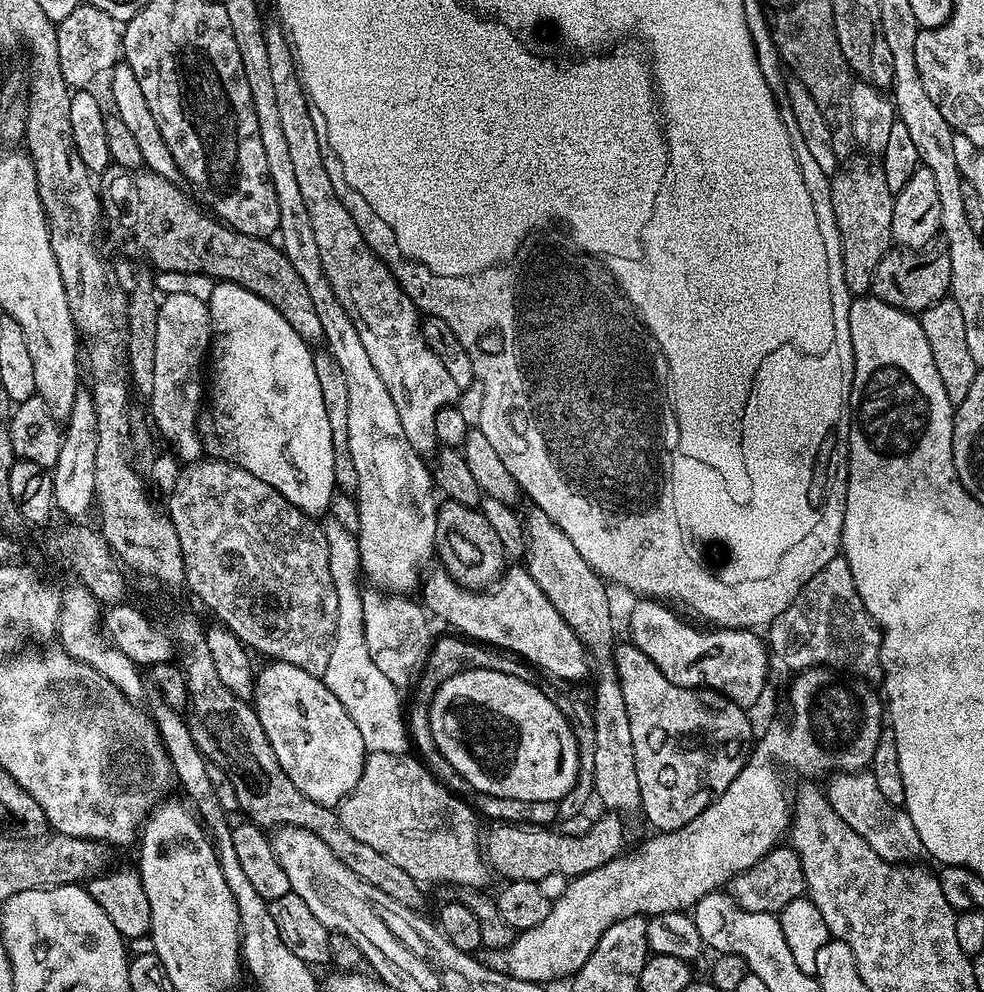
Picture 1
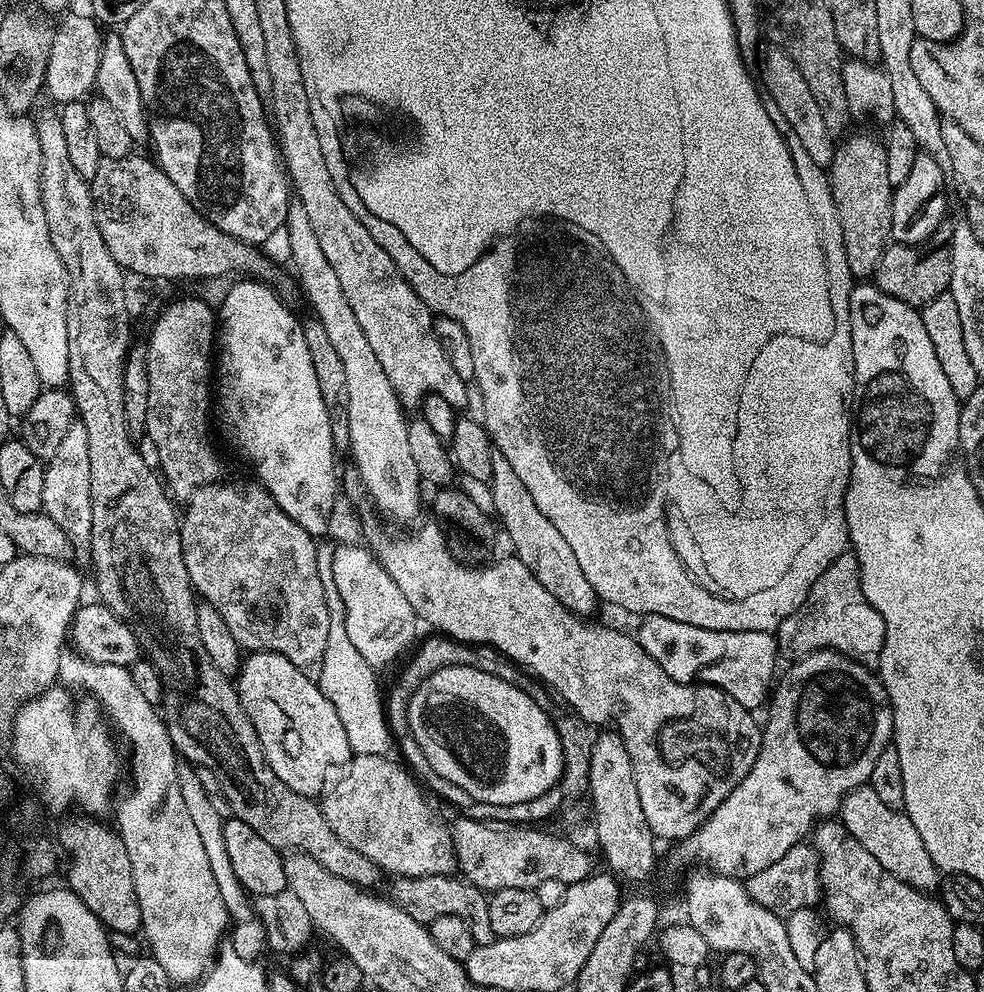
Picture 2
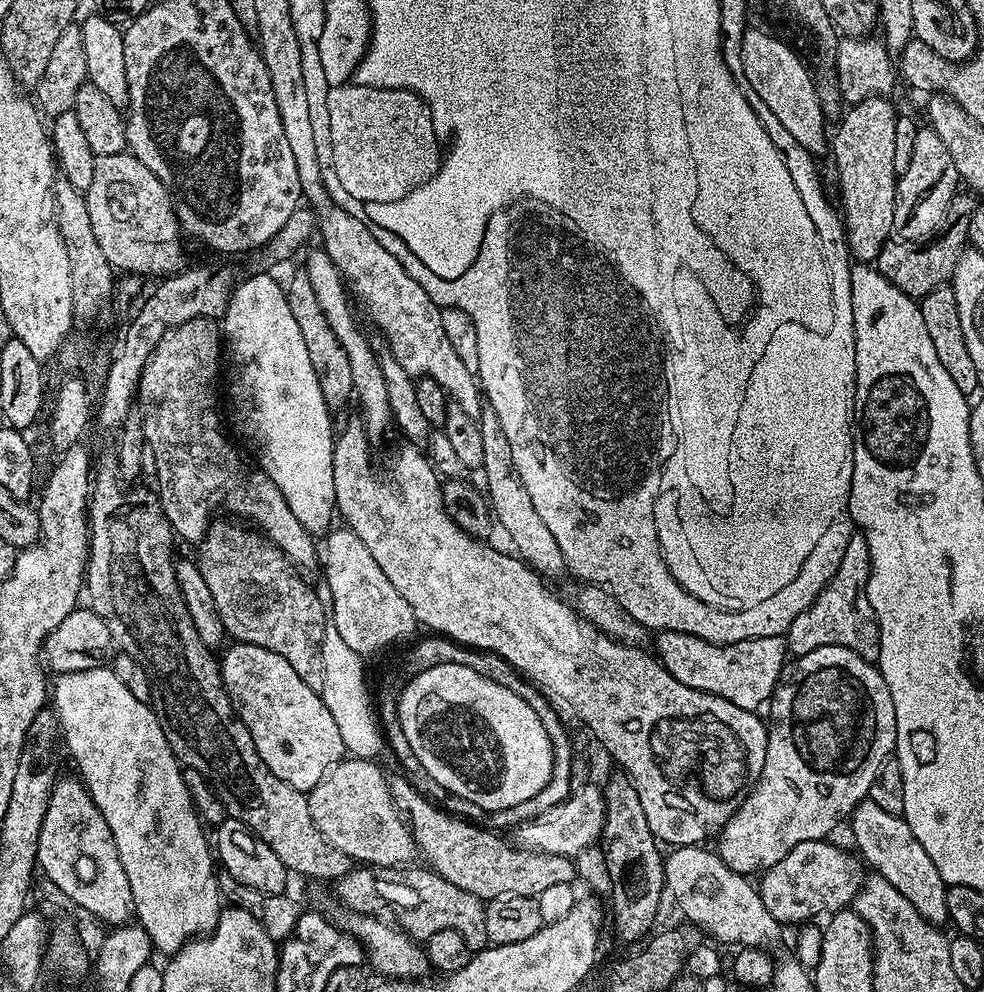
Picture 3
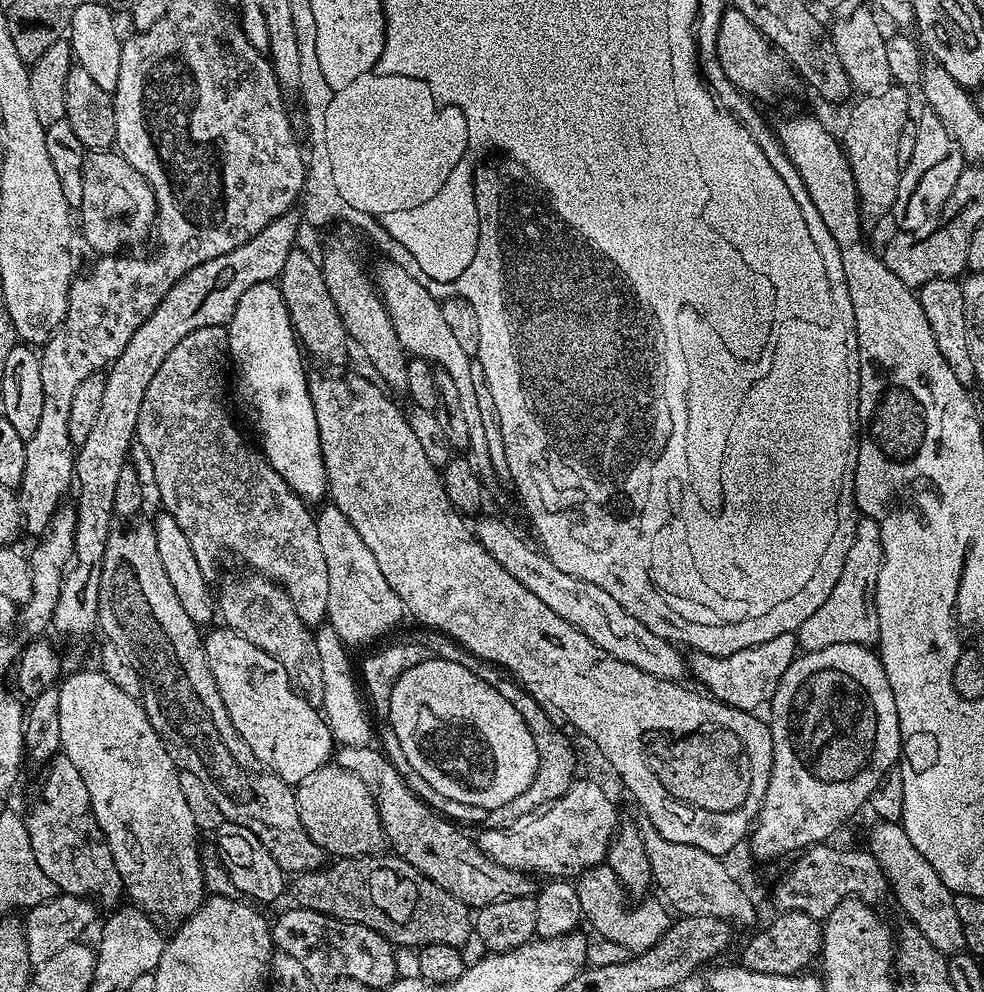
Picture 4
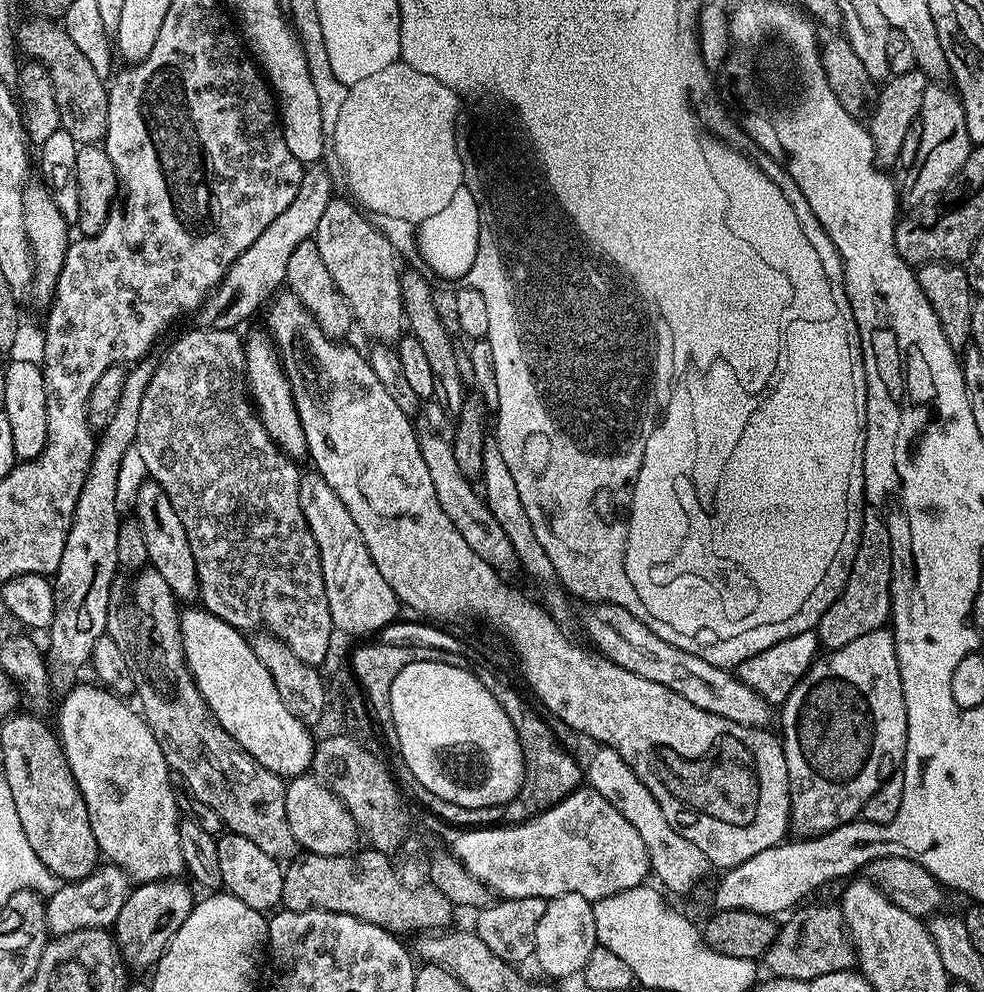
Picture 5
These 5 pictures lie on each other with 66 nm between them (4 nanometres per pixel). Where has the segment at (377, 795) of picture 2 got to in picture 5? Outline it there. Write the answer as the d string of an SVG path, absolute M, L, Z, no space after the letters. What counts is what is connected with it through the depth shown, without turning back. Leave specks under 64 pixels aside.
M312 774L291 777L287 781L284 797L290 828L297 845L305 853L313 856L346 856L357 847L356 822L347 805L323 779Z

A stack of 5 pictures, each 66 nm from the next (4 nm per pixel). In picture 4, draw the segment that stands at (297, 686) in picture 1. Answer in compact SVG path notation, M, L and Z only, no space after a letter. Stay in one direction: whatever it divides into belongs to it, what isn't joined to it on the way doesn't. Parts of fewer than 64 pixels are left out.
M220 626L217 632L212 632L209 636L207 633L202 643L208 665L214 674L214 682L218 686L218 694L222 694L226 714L230 714L230 722L234 722L234 730L242 734L242 742L246 742L246 746L254 750L254 758L258 758L258 762L266 765L287 784L298 786L333 759L334 739L328 721L318 711L317 705L310 703L296 691L282 662L266 654L266 650L254 646L254 642L250 642L245 636L239 636L224 626Z

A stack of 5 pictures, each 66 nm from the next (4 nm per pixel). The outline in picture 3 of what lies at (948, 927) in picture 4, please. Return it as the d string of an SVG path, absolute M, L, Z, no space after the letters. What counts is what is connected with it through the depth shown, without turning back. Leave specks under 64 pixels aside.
M866 799L853 810L850 817L852 824L852 836L856 839L855 851L862 857L863 863L875 875L886 878L894 890L905 895L914 908L931 924L944 926L949 923L948 910L946 908L946 894L948 888L945 885L942 874L938 874L938 866L930 862L930 854L922 850L922 842L914 838L914 830L904 820L903 816L889 814L882 810L874 801Z

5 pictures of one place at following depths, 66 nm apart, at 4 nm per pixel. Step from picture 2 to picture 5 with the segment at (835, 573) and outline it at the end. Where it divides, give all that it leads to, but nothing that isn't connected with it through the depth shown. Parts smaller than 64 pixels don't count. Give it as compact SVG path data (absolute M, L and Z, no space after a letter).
M868 506L863 509L860 534L856 542L856 556L852 559L852 569L845 588L838 594L834 604L822 614L814 629L819 647L835 650L846 646L846 642L854 642L854 638L862 638L862 634L870 634L885 627L890 620L891 581L890 530L884 517L875 508Z

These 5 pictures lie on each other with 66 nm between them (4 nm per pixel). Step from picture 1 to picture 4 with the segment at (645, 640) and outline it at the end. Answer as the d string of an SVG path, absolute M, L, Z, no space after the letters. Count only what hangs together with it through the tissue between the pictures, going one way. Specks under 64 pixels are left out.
M793 633L770 638L770 642L743 646L729 656L711 656L708 652L696 652L690 656L690 676L697 680L715 699L731 708L756 710L759 704L767 705L782 682L782 674L798 655L798 640Z

